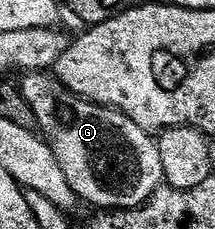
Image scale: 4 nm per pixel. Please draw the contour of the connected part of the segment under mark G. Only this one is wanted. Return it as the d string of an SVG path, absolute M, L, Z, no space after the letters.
M29 71L22 77L25 78L19 81L19 88L35 115L40 136L51 147L55 159L59 159L59 167L63 167L67 183L71 183L75 195L82 202L90 201L94 205L92 208L97 211L138 209L151 200L157 189L162 188L165 180L163 159L159 159L159 147L150 130L139 127L139 123L117 109L77 97L48 72Z

